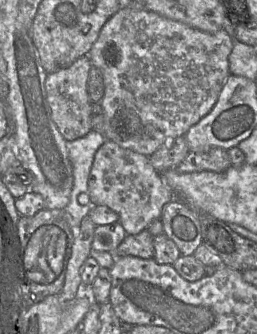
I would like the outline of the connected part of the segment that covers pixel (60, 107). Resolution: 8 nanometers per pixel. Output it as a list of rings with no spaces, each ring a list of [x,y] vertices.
[[[82,56],[69,66],[47,74],[45,91],[51,118],[66,141],[84,137],[92,129],[92,102],[87,92],[88,75],[92,64],[88,56]]]

